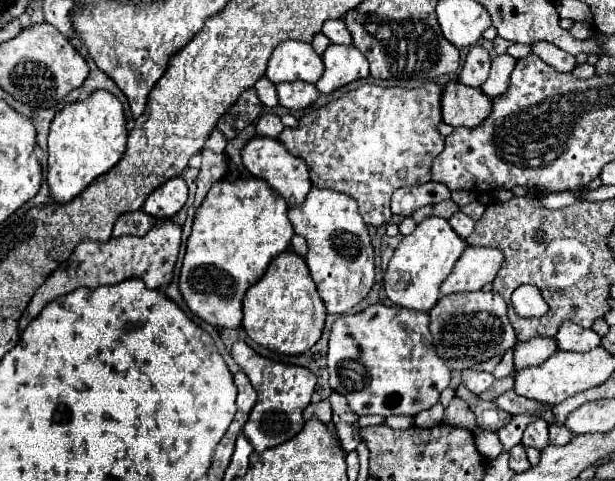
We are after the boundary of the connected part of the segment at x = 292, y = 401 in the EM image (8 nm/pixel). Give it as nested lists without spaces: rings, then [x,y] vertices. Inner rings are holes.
[[[234,342],[230,354],[234,362],[242,368],[242,372],[250,378],[254,390],[258,392],[258,402],[252,408],[250,418],[242,428],[244,436],[250,440],[254,450],[256,452],[268,450],[272,446],[284,444],[286,440],[294,438],[304,426],[302,410],[310,404],[310,398],[316,386],[316,376],[302,366],[270,362],[268,358],[262,358],[260,354],[256,354],[246,342]]]

